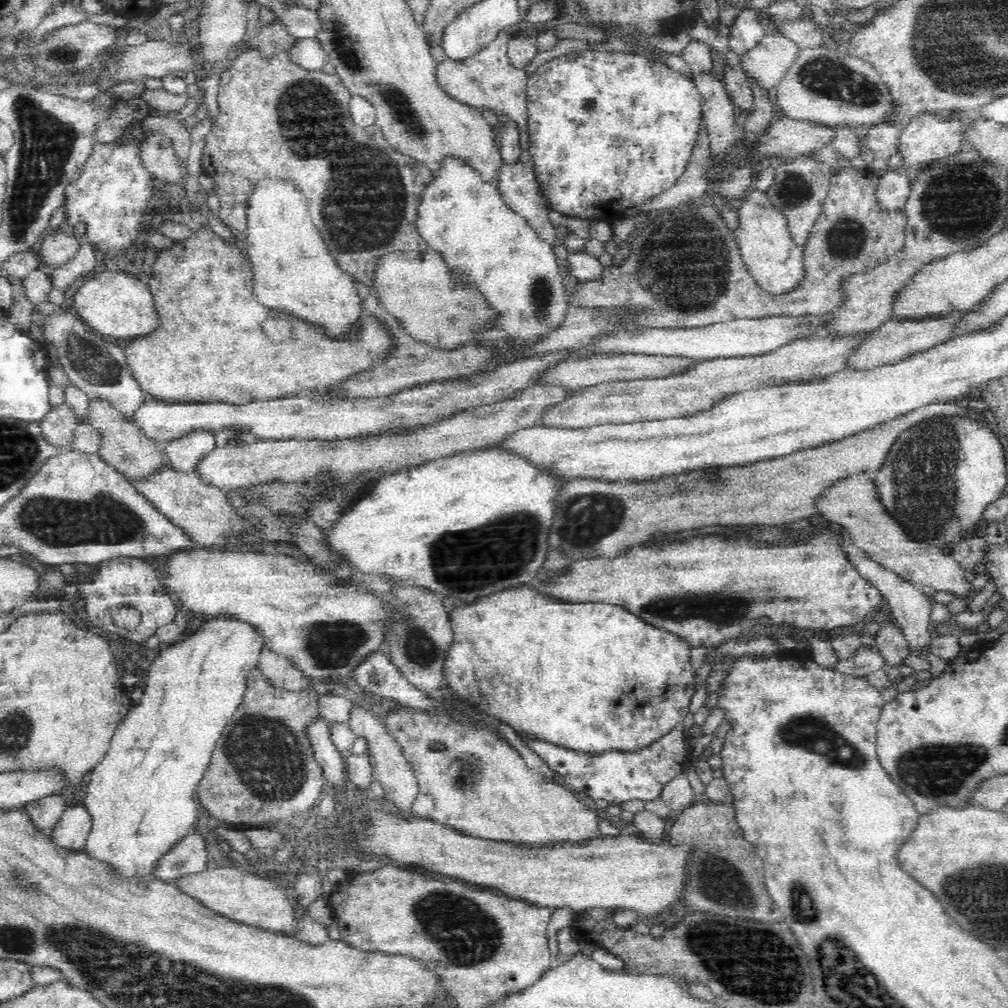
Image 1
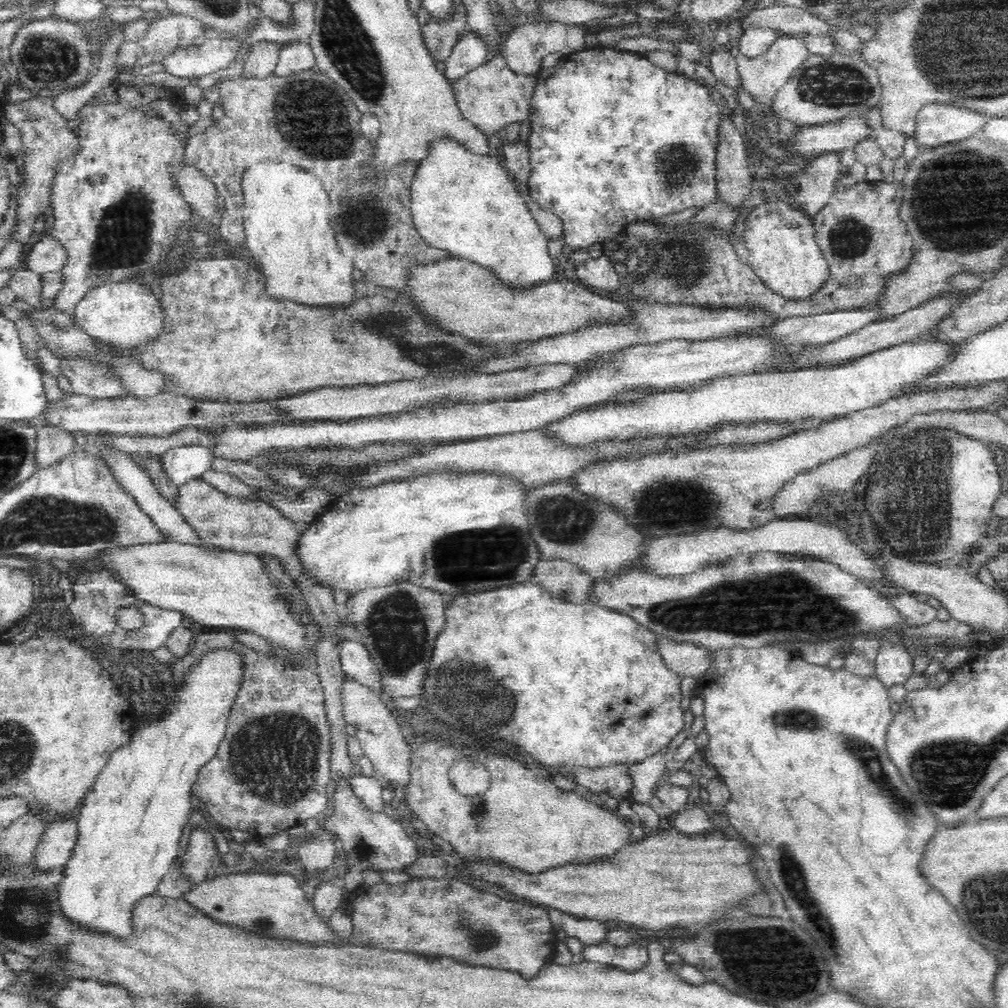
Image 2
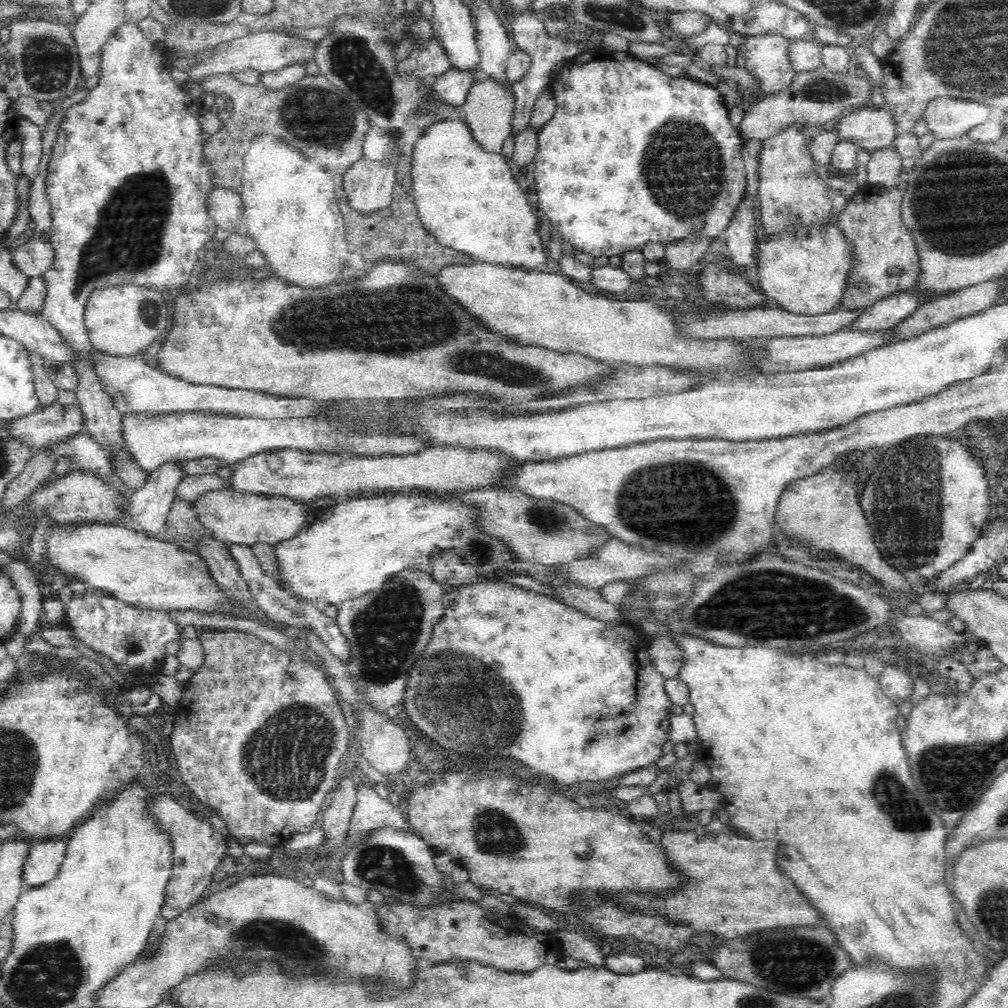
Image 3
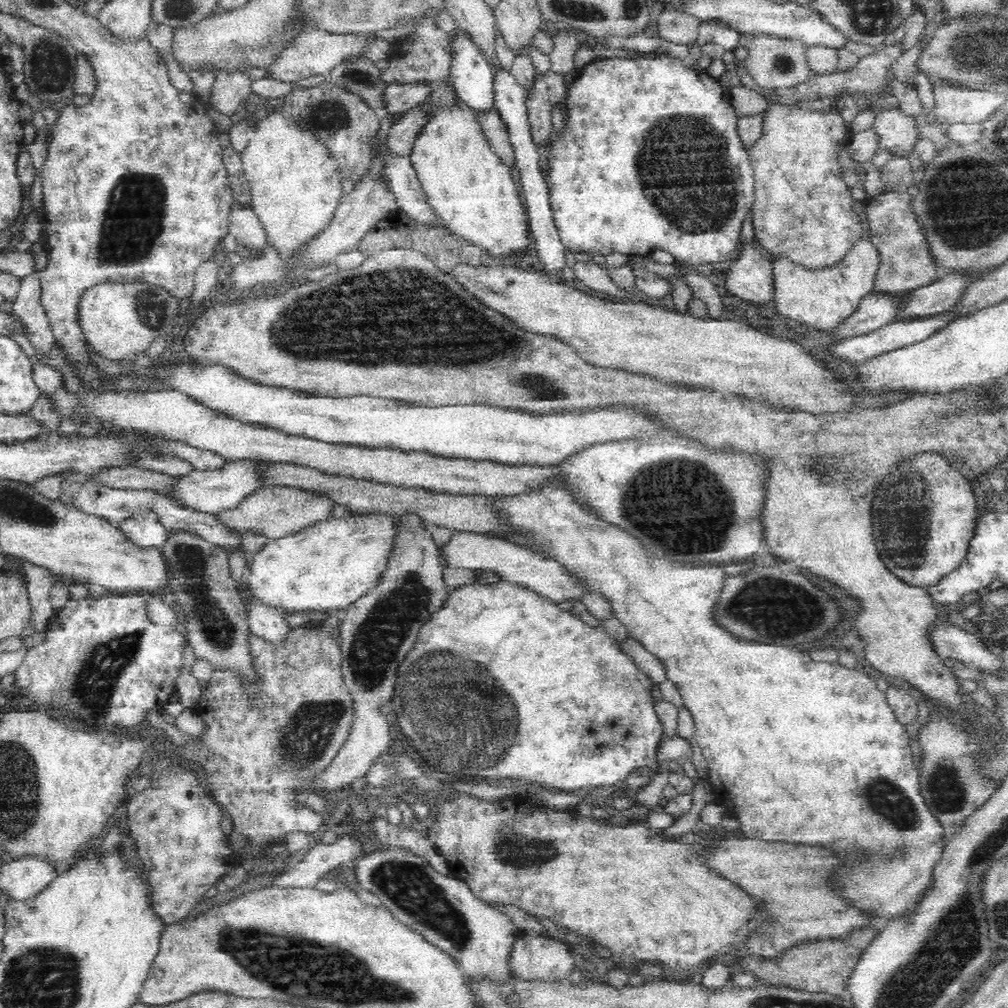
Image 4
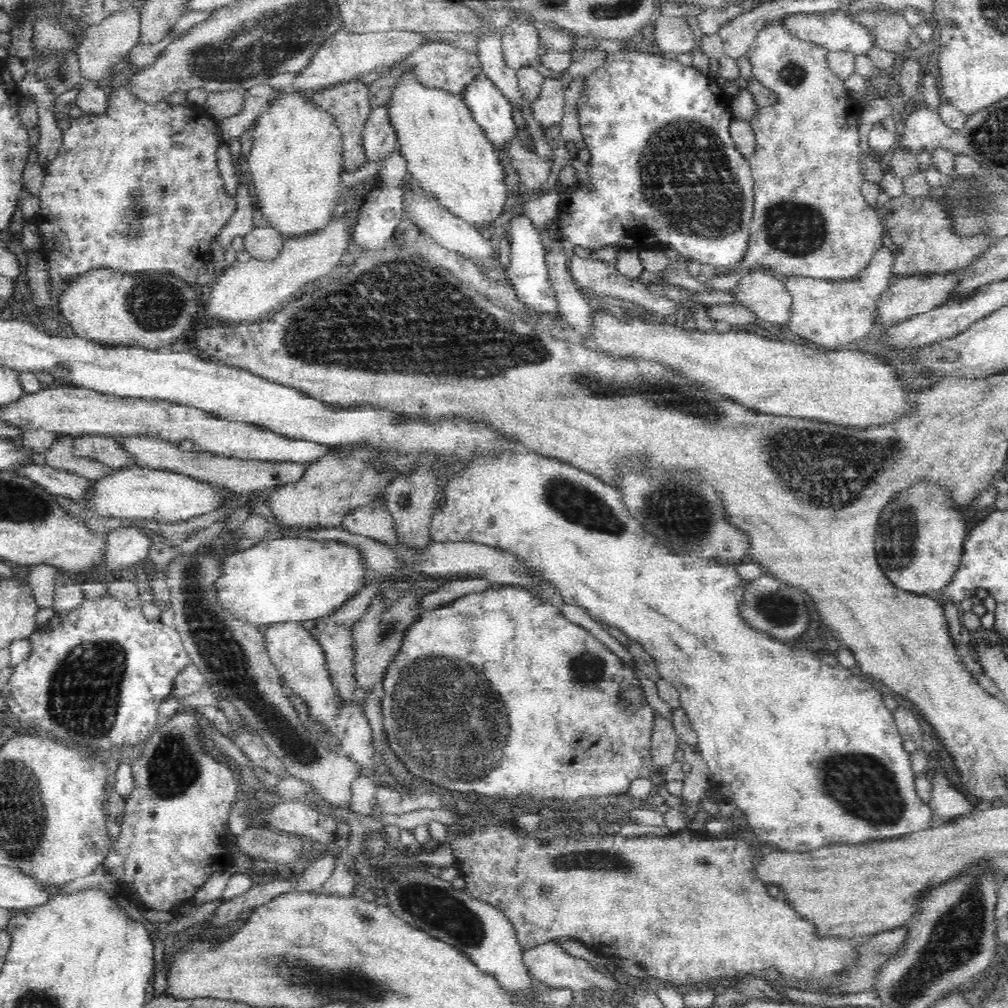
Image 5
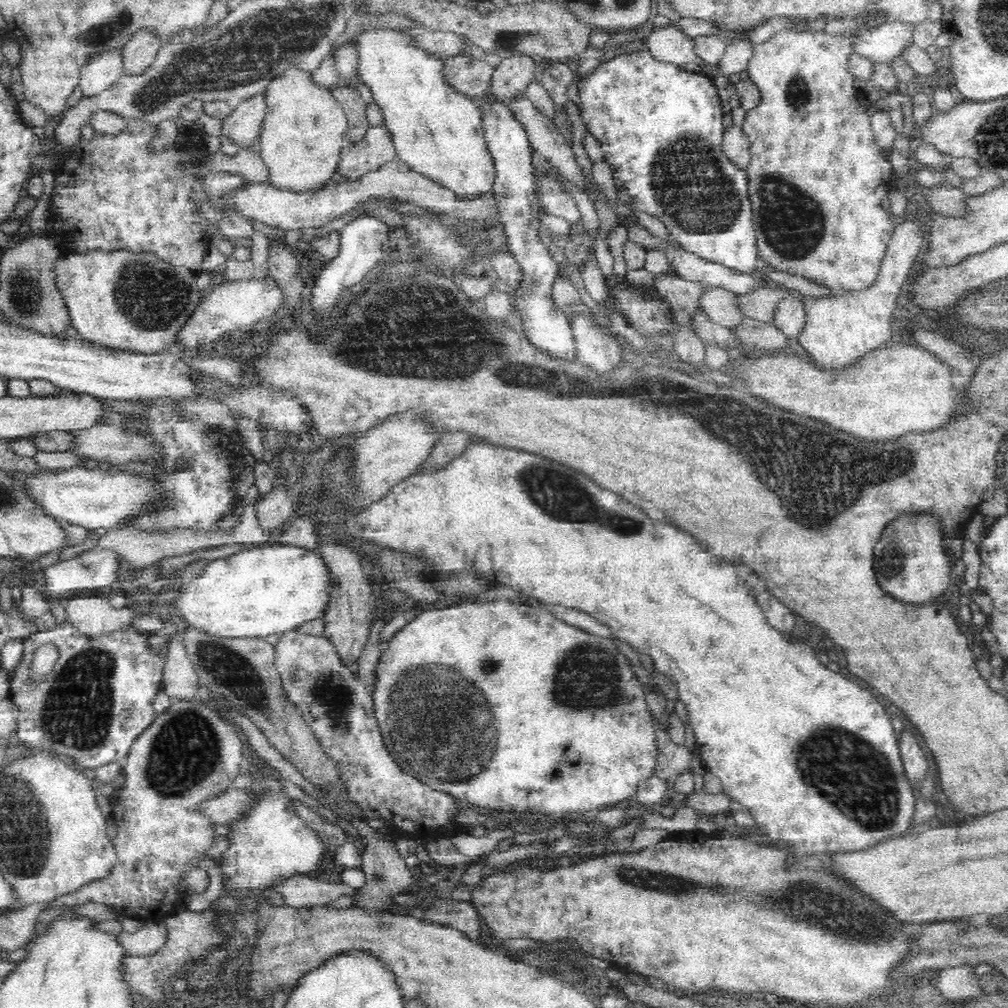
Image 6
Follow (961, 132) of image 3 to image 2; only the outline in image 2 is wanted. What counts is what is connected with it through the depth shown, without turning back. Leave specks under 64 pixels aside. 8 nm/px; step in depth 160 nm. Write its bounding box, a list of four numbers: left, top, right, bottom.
[914,103,986,151]

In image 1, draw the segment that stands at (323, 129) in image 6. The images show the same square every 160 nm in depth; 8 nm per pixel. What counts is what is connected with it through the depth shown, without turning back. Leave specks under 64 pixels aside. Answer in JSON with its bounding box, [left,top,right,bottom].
[245,180,362,340]

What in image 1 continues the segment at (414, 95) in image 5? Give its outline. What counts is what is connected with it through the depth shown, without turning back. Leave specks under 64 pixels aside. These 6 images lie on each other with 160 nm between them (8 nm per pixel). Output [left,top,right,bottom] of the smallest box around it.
[417,159,570,381]

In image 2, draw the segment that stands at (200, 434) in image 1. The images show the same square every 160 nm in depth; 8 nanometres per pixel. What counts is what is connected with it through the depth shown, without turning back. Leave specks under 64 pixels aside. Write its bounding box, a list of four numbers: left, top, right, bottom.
[162,443,215,488]

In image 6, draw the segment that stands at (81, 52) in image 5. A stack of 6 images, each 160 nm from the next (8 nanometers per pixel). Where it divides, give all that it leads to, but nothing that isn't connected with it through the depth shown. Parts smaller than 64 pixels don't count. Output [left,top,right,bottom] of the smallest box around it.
[79,47,125,97]

